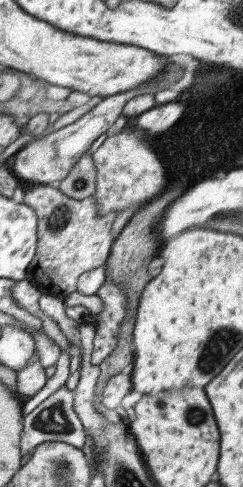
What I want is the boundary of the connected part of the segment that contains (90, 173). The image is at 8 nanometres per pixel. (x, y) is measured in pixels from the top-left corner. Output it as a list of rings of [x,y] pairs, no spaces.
[[[85,153],[61,181],[59,189],[74,200],[92,197],[97,187],[97,170],[90,153]]]

